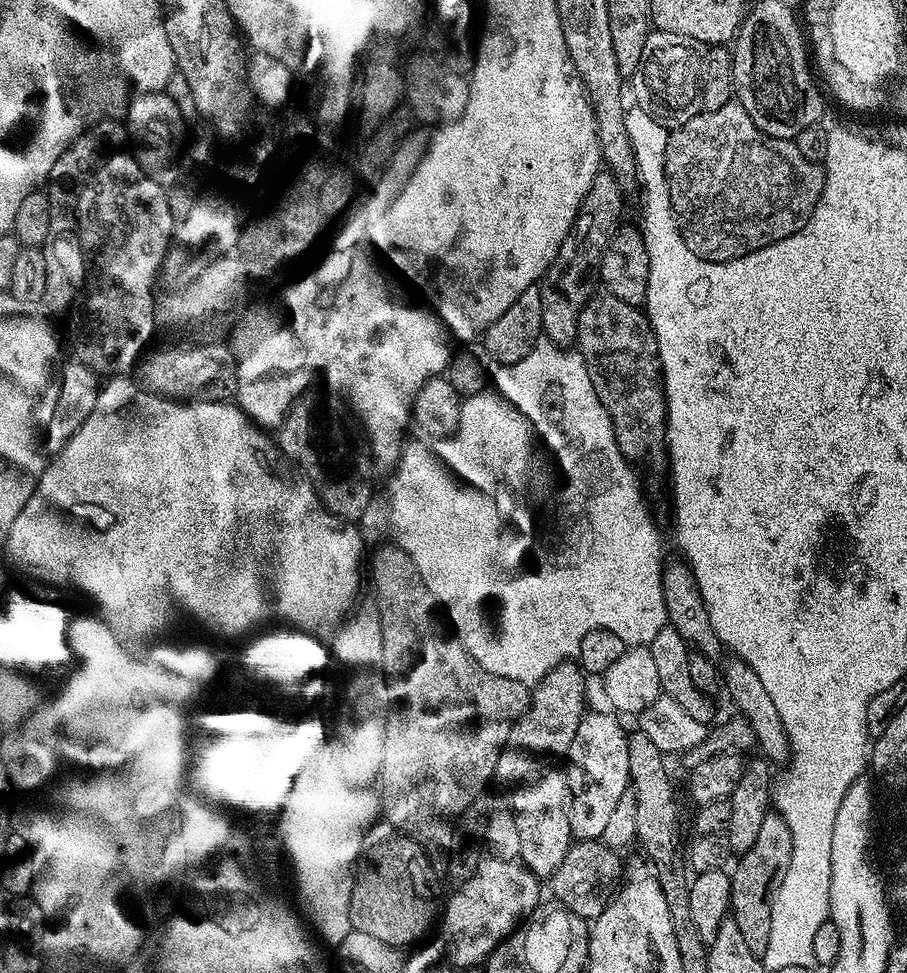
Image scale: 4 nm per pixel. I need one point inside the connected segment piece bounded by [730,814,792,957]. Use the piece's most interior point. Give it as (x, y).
(767, 859)

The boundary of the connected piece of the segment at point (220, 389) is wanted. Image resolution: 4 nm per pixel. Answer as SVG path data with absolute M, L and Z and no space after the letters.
M227 343L204 344L201 348L168 348L152 354L150 352L143 357L138 372L150 380L149 391L181 402L224 402L236 391L236 358Z

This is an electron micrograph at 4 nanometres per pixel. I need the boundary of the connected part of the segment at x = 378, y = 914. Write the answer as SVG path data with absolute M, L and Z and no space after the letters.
M387 822L373 824L364 835L362 859L352 881L352 897L348 907L348 921L352 923L352 931L370 934L370 938L378 938L378 942L389 944L391 948L404 950L419 945L423 941L420 939L431 930L432 923L436 924L438 920L436 892L432 889L432 864L428 859L429 853L418 842L394 826Z

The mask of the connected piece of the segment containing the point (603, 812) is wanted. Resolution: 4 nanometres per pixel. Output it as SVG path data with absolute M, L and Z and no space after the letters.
M589 711L578 722L578 731L574 733L574 742L566 757L568 780L572 784L572 834L577 841L595 841L600 838L624 791L630 788L630 750L629 733L615 720L611 711Z

